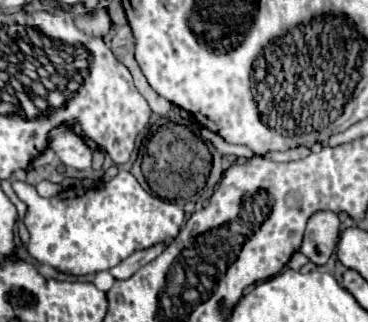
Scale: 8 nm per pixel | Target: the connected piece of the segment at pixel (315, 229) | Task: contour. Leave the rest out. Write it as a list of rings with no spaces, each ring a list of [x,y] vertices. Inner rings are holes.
[[[314,212],[314,216],[310,216],[306,224],[300,252],[306,254],[318,266],[326,264],[336,248],[338,230],[340,220],[336,212]]]

